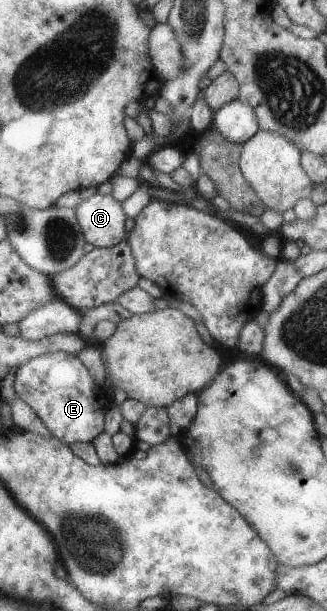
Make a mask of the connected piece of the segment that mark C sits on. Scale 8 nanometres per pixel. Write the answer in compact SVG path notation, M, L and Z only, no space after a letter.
M95 193L72 207L76 223L86 243L95 248L110 248L125 238L124 215L120 202L111 195Z

